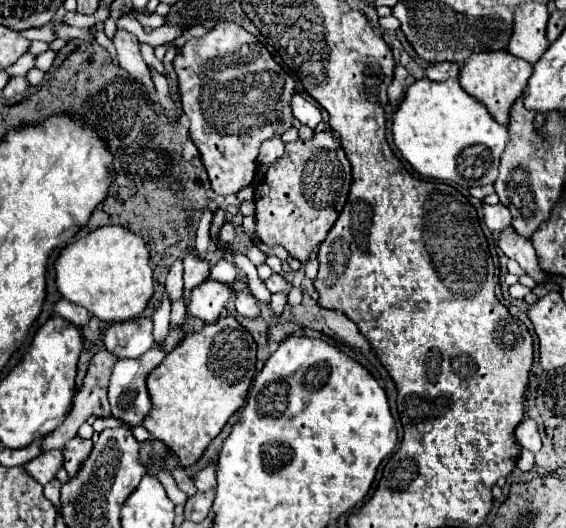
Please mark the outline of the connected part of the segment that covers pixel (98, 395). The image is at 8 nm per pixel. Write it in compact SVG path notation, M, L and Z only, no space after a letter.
M99 350L91 362L89 362L89 368L87 368L87 374L83 378L83 386L81 390L75 394L73 398L73 408L71 412L67 414L65 422L55 428L49 436L45 436L43 440L43 450L53 450L53 448L63 448L67 440L75 438L77 436L77 430L83 422L87 422L87 418L109 418L109 400L107 400L107 384L109 384L109 376L111 376L111 370L117 362L117 356L113 356L109 350Z

